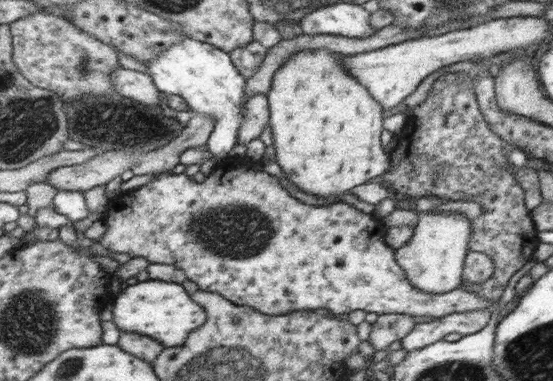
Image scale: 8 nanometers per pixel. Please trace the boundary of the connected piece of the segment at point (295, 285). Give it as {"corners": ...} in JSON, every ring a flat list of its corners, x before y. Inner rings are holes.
{"corners":[[230,157,223,163,218,165,214,172,205,177,205,180,200,183,193,181,192,177,182,174,162,173,149,183,137,188,131,192,129,197,123,199,115,199,113,197,108,203,108,210,104,221,107,225,106,232,99,238,98,243,102,244,110,252,127,253,129,256,144,257,148,259,150,264,153,263,169,263,169,265,177,265,179,269,187,271,188,279,195,282,199,289,210,291,226,296,233,303,251,306,267,315,283,315,295,310,317,310,327,309,332,314,349,313,350,311,366,311,366,313,377,314,407,314,412,316,426,316,430,319,436,319,449,315,453,312,475,311,476,309,484,309,493,313,497,309,499,300,488,300,482,298,476,293,467,291,461,286,442,294,428,294,413,287,406,278,405,272,398,267,397,260,393,259,393,251,383,243,383,233,385,226,380,221,373,221,369,214,355,211,352,206,344,202,334,202,326,206,312,206,305,203,299,203,295,197,291,197,276,177,267,175,263,170,250,168,249,161,246,157],[203,265,203,271,193,271,195,267]]}

